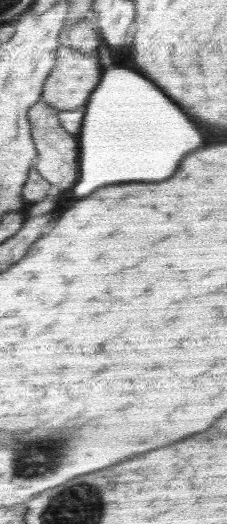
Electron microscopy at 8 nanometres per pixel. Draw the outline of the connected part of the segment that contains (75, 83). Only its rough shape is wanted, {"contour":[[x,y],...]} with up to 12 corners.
{"contour":[[60,45],[40,99],[85,106],[99,85],[97,55]]}

